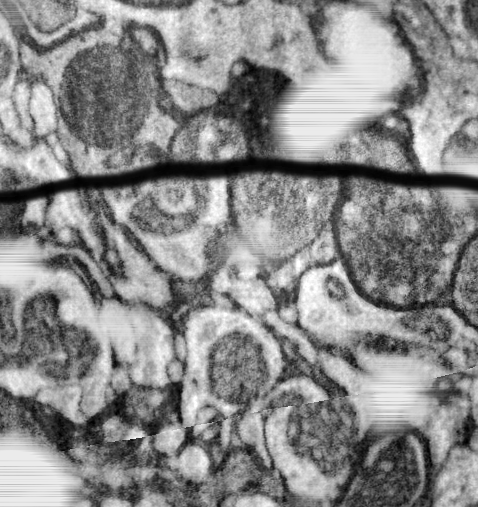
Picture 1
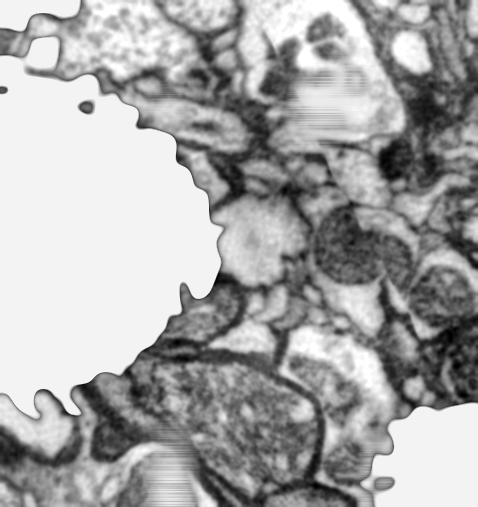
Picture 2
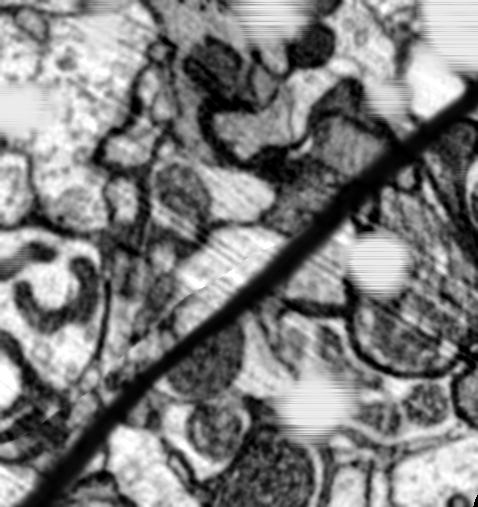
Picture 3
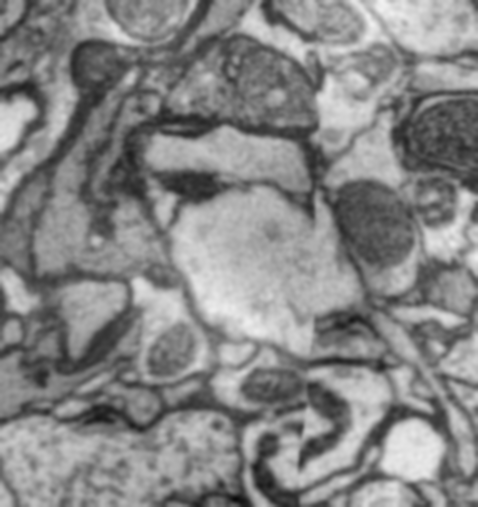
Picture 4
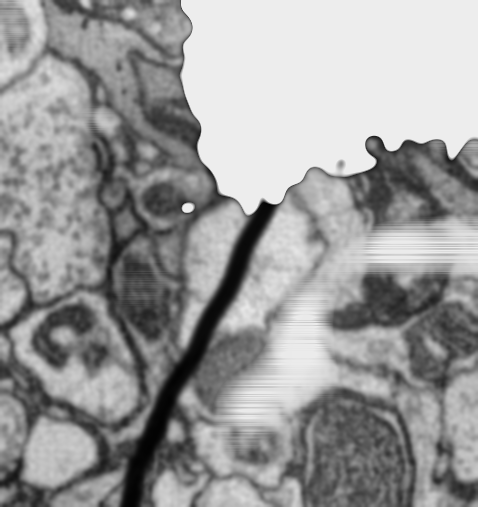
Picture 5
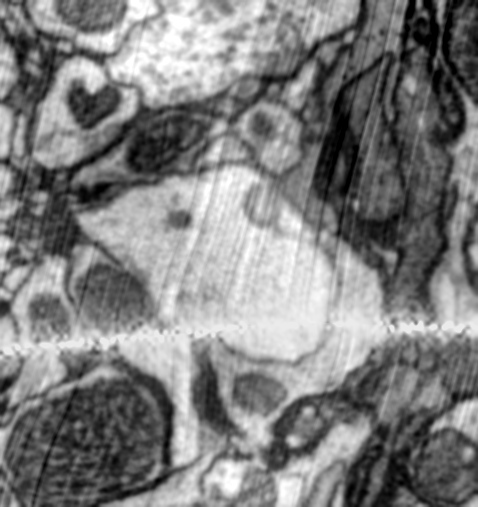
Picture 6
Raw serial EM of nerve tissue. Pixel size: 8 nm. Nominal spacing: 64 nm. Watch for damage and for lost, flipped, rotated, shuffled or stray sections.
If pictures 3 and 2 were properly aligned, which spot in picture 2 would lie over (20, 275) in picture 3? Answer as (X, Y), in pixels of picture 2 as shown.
(317, 48)

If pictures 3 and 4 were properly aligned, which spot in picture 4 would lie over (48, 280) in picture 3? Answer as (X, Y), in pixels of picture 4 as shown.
(292, 468)

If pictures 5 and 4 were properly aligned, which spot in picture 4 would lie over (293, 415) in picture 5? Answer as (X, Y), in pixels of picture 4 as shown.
(409, 175)

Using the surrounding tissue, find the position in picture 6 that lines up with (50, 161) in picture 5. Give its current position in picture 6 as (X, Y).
(268, 12)

